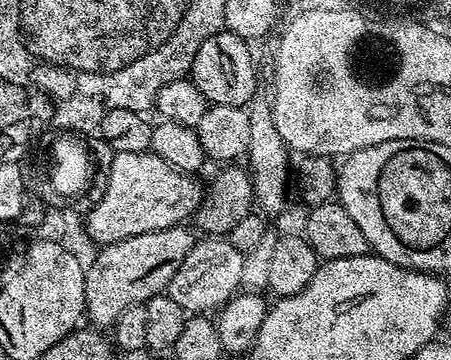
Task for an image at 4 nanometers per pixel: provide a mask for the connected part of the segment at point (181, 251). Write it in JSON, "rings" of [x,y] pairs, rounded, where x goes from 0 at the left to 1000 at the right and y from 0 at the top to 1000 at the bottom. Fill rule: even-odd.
{"rings":[[[401,622],[324,644],[215,692],[213,719],[193,731],[186,756],[186,856],[206,908],[244,911],[279,853],[317,844],[344,817],[370,808],[386,756],[404,744],[404,722],[421,711],[421,689],[439,669],[437,653],[412,631]]]}

